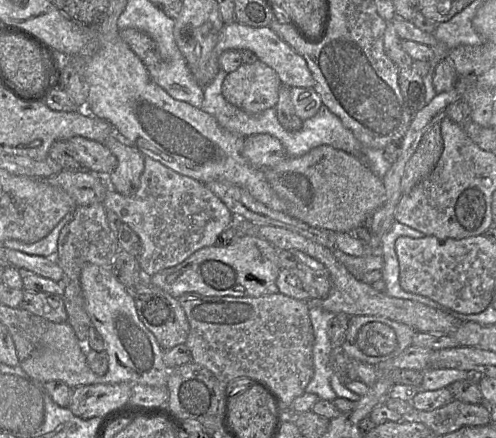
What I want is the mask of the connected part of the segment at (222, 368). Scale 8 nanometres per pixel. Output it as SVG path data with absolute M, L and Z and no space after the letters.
M279 292L261 297L204 296L199 293L186 293L177 300L189 323L185 345L190 350L192 362L212 372L216 379L224 384L225 390L239 378L260 380L281 398L287 411L293 400L305 393L305 388L314 375L314 332L306 301Z

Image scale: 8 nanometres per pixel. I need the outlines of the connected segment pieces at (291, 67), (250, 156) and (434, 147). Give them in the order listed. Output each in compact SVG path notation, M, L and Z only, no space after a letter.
M236 20L224 24L219 33L217 44L211 51L208 59L209 83L215 78L220 70L220 55L226 50L241 51L243 49L252 51L258 57L258 60L271 67L278 74L283 85L289 87L313 88L314 78L308 68L306 60L272 31L270 27L252 27L241 24Z
M255 134L245 137L242 155L251 166L258 169L266 169L287 158L293 158L288 157L281 142L269 134Z
M440 122L433 124L422 136L406 164L401 180L402 194L409 192L434 169L443 151Z

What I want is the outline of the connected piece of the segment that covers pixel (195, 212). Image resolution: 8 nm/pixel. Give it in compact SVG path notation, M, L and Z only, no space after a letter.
M148 156L144 157L144 171L136 193L132 196L124 196L109 188L103 205L138 235L141 241L138 263L146 277L182 263L201 248L215 245L218 236L234 221L234 216L226 205L208 189L205 183L181 175Z

